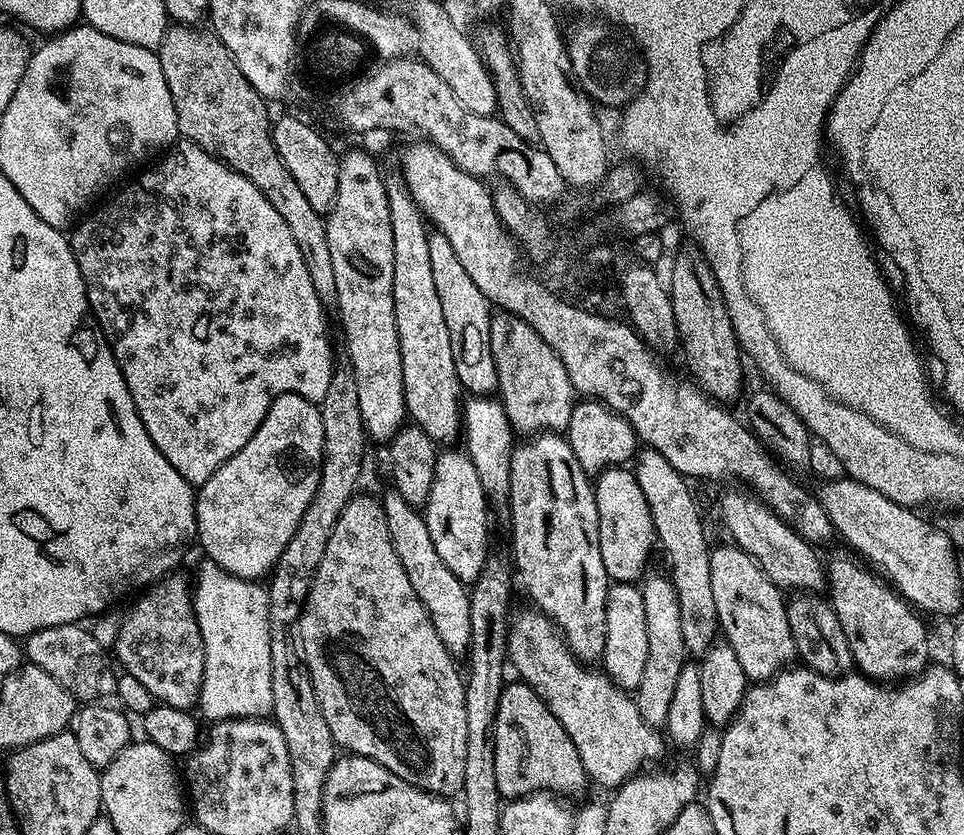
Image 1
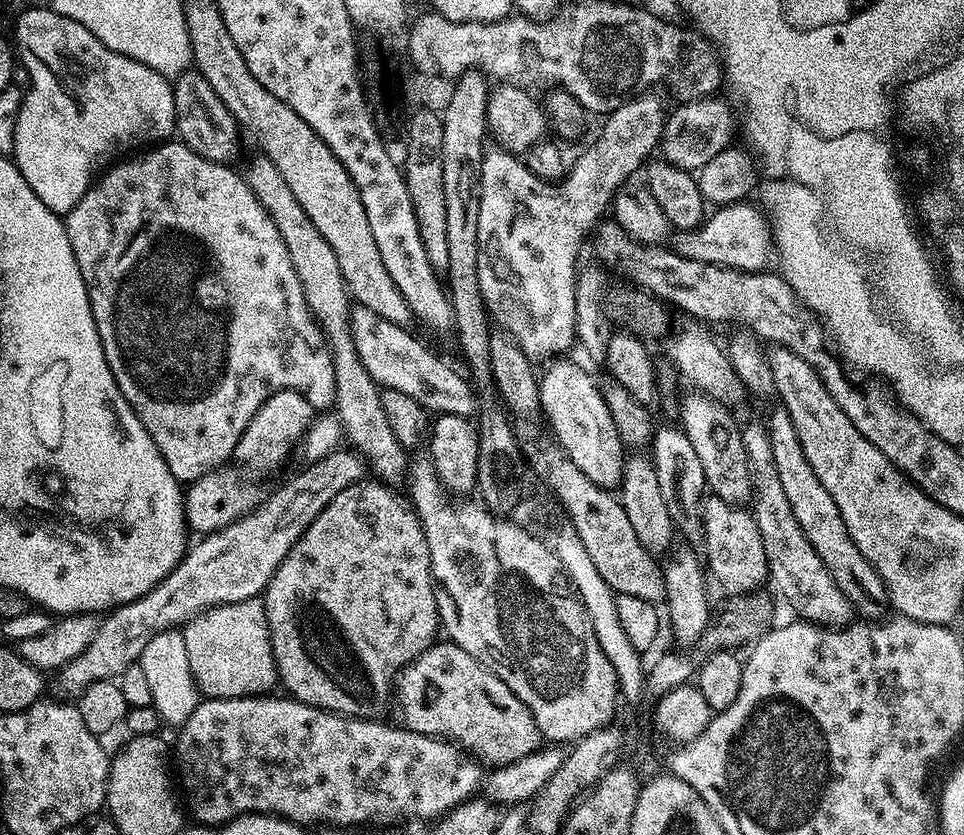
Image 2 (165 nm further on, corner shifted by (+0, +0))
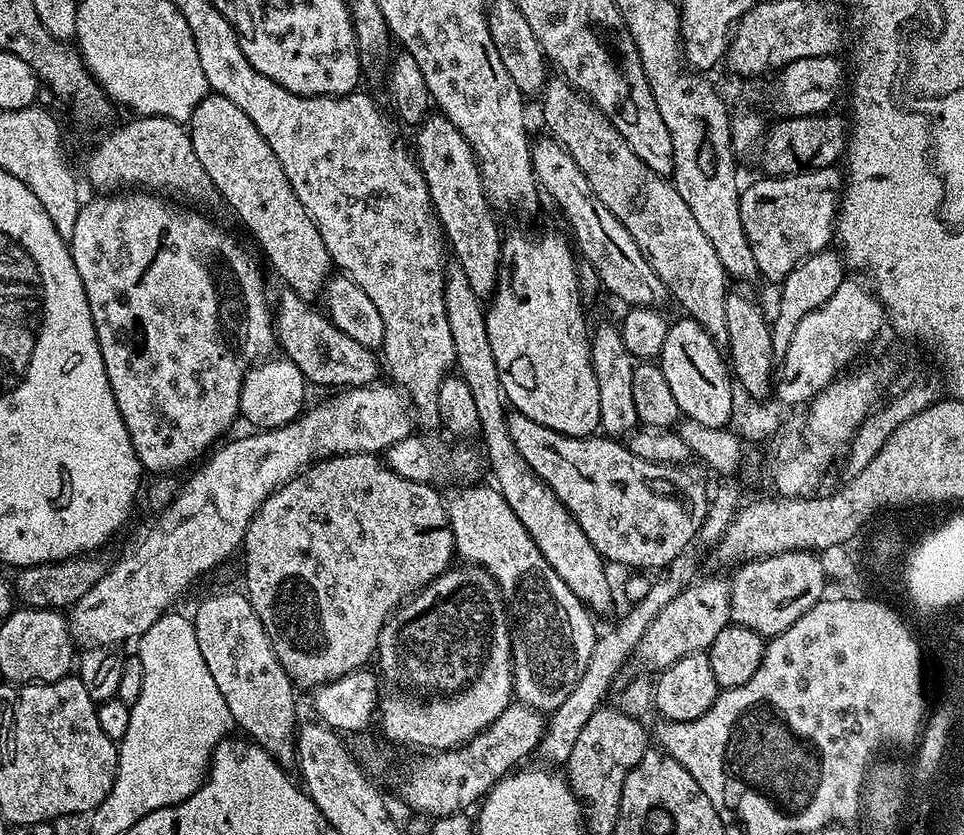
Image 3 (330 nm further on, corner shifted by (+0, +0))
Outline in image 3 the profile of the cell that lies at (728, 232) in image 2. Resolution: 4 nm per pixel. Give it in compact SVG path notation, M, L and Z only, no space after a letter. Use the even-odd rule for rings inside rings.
M810 168L793 176L759 178L741 191L740 221L765 281L785 280L808 256L825 251L833 243L842 188L842 172L838 169Z

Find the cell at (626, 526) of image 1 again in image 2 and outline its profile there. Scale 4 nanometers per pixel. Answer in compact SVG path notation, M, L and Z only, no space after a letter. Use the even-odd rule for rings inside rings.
M568 358L549 363L552 365L545 370L544 376L542 372L539 377L539 411L544 411L556 443L564 448L565 453L590 482L607 490L619 489L624 473L626 445L620 441L614 418L610 418L601 385L596 385L578 365L564 359Z

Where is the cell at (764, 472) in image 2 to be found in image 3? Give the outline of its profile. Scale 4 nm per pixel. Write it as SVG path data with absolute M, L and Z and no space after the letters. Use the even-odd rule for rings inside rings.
M549 79L544 86L543 100L544 124L552 131L549 132L551 139L558 141L570 154L570 158L578 162L578 170L586 174L586 182L590 182L594 194L598 194L602 206L606 206L606 210L610 210L610 214L614 214L614 218L618 218L618 222L622 222L622 226L630 230L630 238L638 242L638 250L642 250L646 262L650 262L654 274L658 274L658 278L668 289L669 297L673 301L676 299L688 311L685 312L687 319L698 322L698 326L702 326L702 330L706 330L712 340L721 346L727 345L724 300L730 291L730 277L724 273L722 262L718 262L718 254L714 251L714 246L710 246L710 238L702 234L694 214L690 214L690 206L682 202L682 194L678 194L675 184L671 179L654 174L654 170L650 170L650 166L646 166L642 158L638 158L638 154L630 150L622 134L614 130L612 123L596 108L596 105L588 97L577 92L567 80Z

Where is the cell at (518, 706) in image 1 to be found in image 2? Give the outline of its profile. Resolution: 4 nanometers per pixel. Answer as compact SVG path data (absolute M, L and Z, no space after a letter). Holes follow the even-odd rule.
M433 642L425 652L418 654L418 658L414 658L397 672L394 681L394 704L396 700L396 708L400 711L399 723L418 734L451 740L456 747L463 748L469 756L484 766L513 764L539 750L542 747L542 737L538 726L528 707L514 694L514 690L510 690L510 686L506 686L506 682L502 682L498 674L486 670L482 662L470 658L470 654L462 650L462 646L451 642L440 643Z

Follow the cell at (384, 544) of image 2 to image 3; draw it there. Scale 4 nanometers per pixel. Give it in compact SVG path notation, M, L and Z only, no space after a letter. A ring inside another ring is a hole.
M350 452L346 456L329 456L327 460L318 460L304 469L299 476L283 484L277 492L270 494L266 502L254 514L250 526L244 535L242 556L244 552L244 584L250 606L262 622L278 662L286 670L297 689L315 690L329 680L337 680L346 674L363 669L368 659L376 656L376 647L380 641L380 631L388 617L410 596L416 595L434 578L448 571L454 560L456 543L452 537L452 527L448 521L448 509L443 495L440 496L431 484L419 484L402 478L396 471L382 462L381 457L366 452Z

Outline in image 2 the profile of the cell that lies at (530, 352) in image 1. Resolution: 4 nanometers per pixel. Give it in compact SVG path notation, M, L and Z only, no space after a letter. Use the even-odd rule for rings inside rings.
M655 91L646 92L603 117L604 125L596 141L577 158L573 168L571 165L559 185L560 192L555 192L552 189L555 187L549 181L539 180L519 155L499 146L489 147L484 153L480 167L478 206L478 286L482 290L491 323L512 336L529 358L559 357L567 353L564 351L576 340L574 290L580 239L584 236L584 228L591 229L605 215L603 212L607 208L609 211L616 193L631 181L628 179L640 167L640 171L645 167L646 161L653 155L651 152L657 151L663 134L666 109L656 95Z

